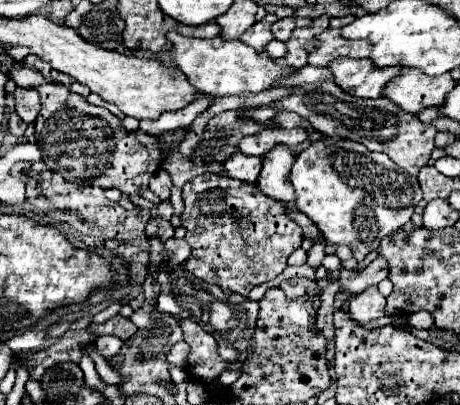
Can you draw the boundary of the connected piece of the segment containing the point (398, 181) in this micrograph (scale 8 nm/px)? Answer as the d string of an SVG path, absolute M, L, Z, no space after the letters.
M340 140L340 142L336 142L334 146L326 146L324 142L312 142L310 148L306 148L302 154L298 154L298 158L296 158L294 166L292 166L290 180L292 180L294 188L296 188L296 208L298 208L300 212L304 212L304 214L318 226L318 230L322 232L322 236L324 236L328 242L332 242L332 244L346 244L346 246L352 250L352 254L354 254L356 260L364 260L372 250L378 250L380 242L382 242L386 236L398 232L398 230L410 220L410 216L414 214L416 204L422 200L422 190L420 190L420 184L418 184L418 178L416 178L416 176L410 176L410 174L402 172L402 168L398 168L386 154L382 154L382 152L370 152L364 144L358 144L358 142L352 142L352 140Z

